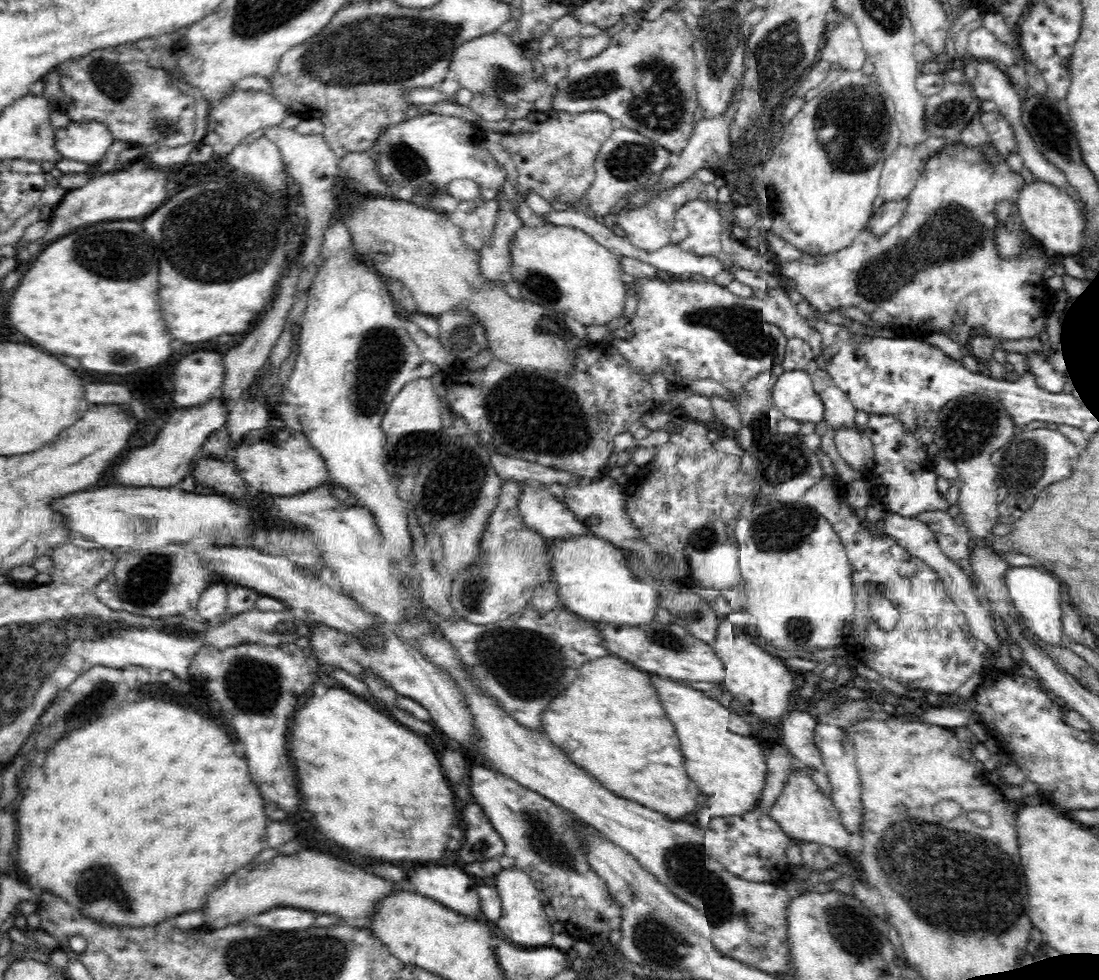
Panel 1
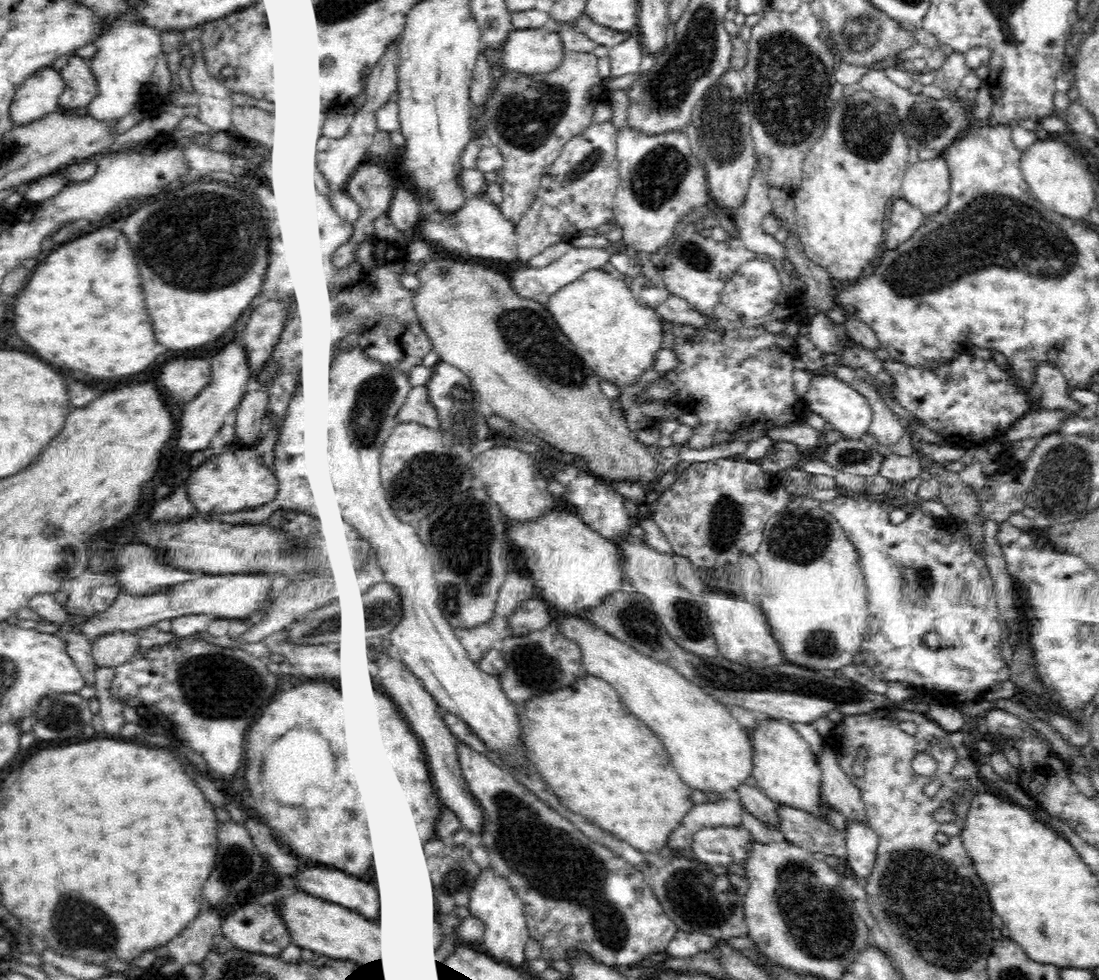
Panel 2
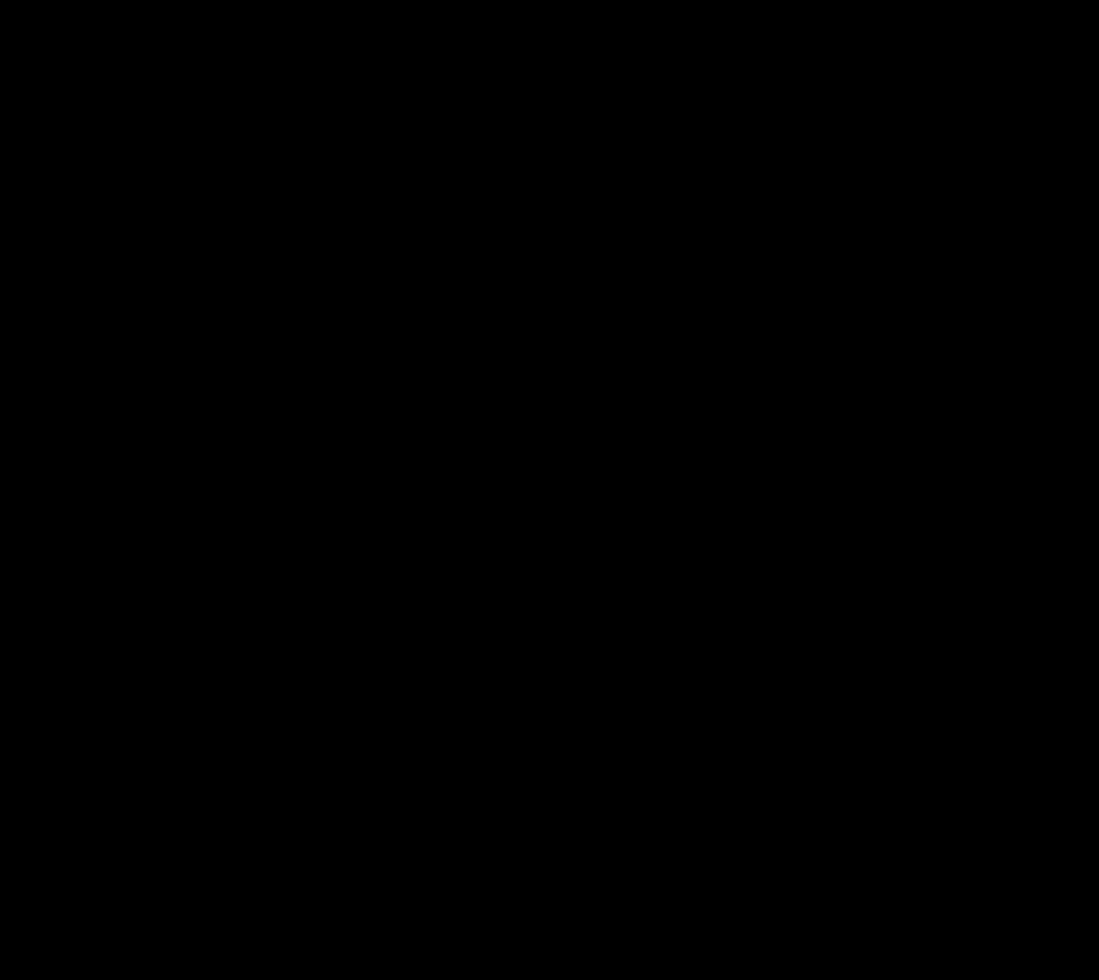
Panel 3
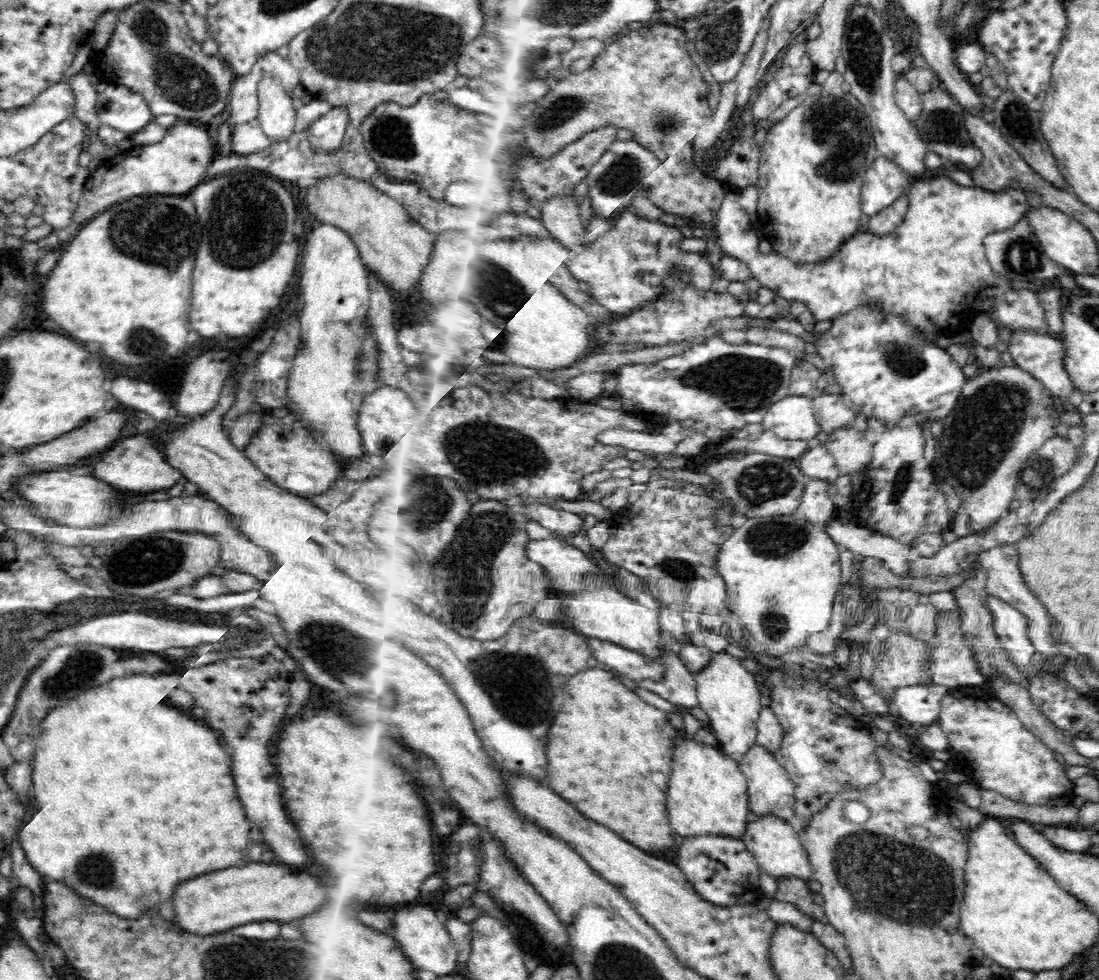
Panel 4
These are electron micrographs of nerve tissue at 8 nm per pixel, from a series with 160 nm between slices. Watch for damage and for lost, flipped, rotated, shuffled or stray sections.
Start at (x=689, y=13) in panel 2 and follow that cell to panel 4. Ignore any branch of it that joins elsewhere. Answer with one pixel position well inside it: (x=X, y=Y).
(x=647, y=83)

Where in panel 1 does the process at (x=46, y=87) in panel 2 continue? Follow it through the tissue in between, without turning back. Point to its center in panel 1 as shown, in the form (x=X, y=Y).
(x=23, y=134)

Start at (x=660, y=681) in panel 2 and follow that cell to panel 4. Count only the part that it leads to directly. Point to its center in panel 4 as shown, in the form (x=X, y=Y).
(x=708, y=793)

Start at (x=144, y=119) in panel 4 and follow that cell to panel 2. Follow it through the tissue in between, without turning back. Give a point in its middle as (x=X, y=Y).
(x=126, y=50)

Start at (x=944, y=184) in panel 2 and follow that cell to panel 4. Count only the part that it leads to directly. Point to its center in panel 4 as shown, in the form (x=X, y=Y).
(x=885, y=181)

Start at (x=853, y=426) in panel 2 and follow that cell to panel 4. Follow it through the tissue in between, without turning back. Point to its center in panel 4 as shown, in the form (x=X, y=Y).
(x=790, y=416)

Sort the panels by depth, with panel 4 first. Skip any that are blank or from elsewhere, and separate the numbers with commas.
4, 1, 2

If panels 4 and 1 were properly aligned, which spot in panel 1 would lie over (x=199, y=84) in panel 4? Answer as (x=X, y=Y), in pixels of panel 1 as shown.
(x=155, y=115)

